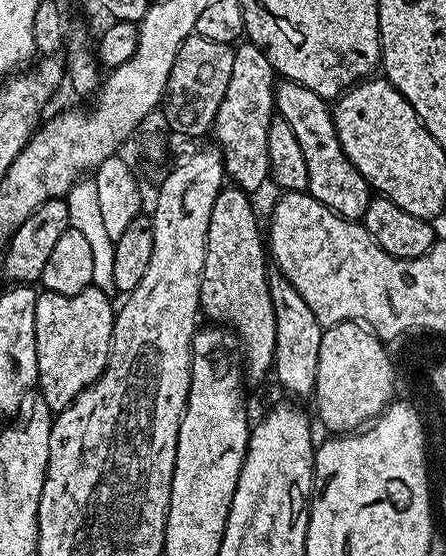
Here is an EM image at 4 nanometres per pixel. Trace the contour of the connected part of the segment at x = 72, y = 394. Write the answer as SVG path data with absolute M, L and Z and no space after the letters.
M88 288L80 295L43 292L36 303L37 392L41 401L57 415L69 407L106 370L114 330L115 306L104 291Z

